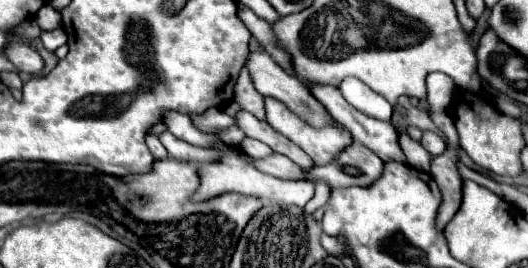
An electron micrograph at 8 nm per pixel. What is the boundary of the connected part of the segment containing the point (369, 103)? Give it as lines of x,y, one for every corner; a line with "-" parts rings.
345,78
339,84
339,90
345,96
345,100
349,104
353,104
355,108
359,108
361,112
365,112
377,120
389,120
391,118
393,106
379,92
371,90
359,78

